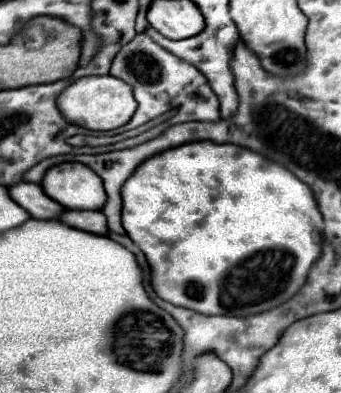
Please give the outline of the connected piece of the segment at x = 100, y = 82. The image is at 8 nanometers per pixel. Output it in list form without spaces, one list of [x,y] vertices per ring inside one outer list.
[[[102,75],[102,77],[84,77],[80,81],[74,81],[72,87],[68,87],[62,95],[60,95],[60,111],[64,113],[64,117],[68,117],[68,121],[86,127],[90,131],[94,129],[116,129],[122,127],[130,121],[130,117],[134,115],[138,103],[132,95],[132,87],[124,81],[120,81],[118,77],[112,75]]]

